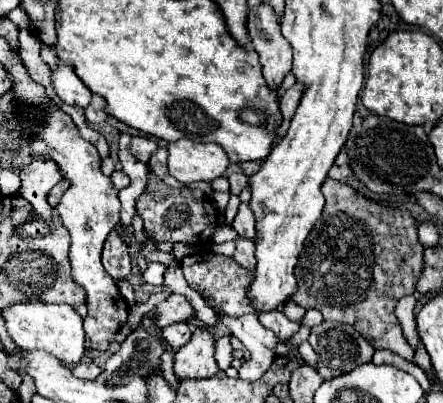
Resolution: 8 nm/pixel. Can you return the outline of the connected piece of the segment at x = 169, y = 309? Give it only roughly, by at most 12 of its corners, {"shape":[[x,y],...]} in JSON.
{"shape":[[172,293],[154,307],[156,327],[188,321],[194,309],[184,295]]}

